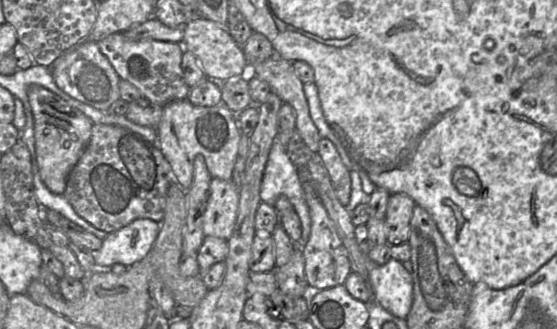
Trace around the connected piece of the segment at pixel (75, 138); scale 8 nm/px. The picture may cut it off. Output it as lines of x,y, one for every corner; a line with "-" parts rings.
40,85
29,86
28,99
34,118
35,152
40,178
52,193
63,195
68,176
88,145
93,123
80,110

